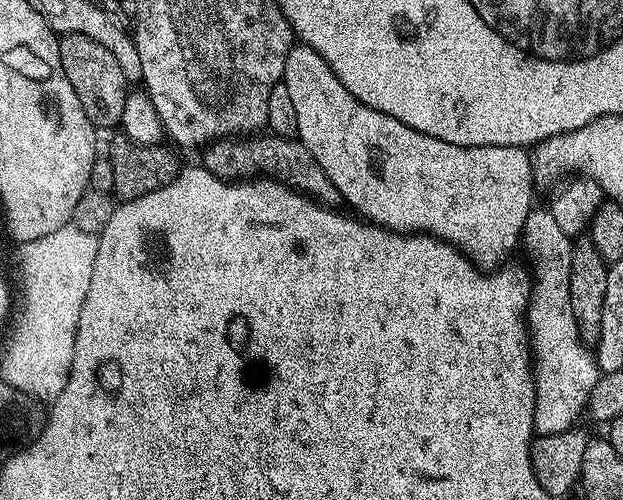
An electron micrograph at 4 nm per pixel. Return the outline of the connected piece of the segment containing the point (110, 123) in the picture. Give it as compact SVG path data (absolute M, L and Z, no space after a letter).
M66 35L60 39L60 56L66 81L74 85L74 93L78 93L78 101L82 101L86 117L90 117L93 127L97 129L119 128L125 118L124 110L128 107L128 79L116 54L113 48L98 45L98 41L85 35Z

